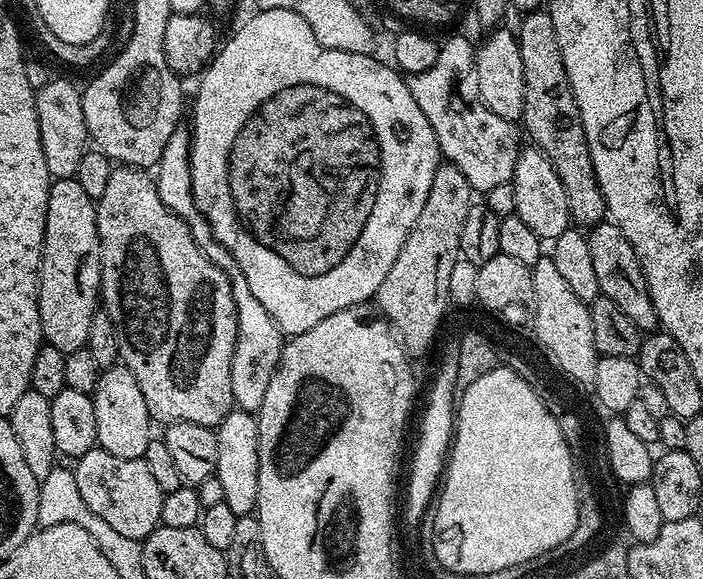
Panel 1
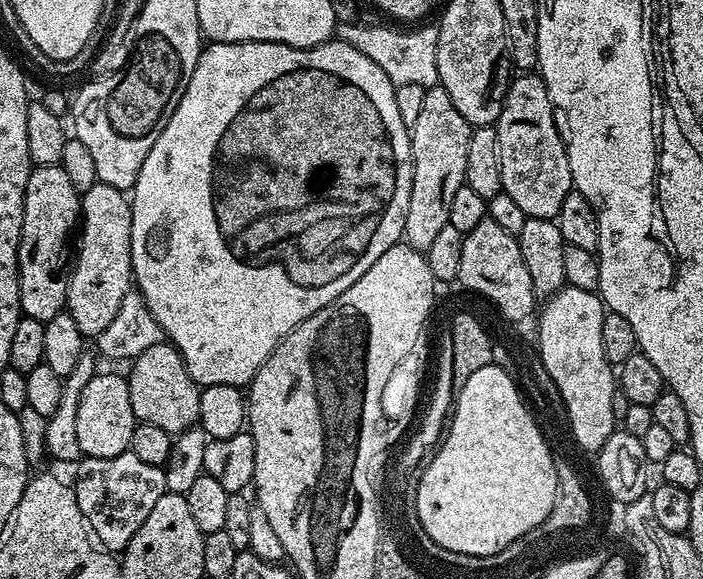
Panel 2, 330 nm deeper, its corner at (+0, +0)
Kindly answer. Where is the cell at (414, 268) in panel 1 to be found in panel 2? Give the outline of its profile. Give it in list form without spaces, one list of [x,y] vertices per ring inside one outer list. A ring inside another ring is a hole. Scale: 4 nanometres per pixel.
[[[442,87],[425,88],[422,110],[410,130],[412,137],[412,189],[406,210],[403,243],[417,252],[427,253],[434,237],[448,224],[450,202],[464,185],[466,174],[466,150],[470,146],[473,125],[458,114],[450,94]]]

